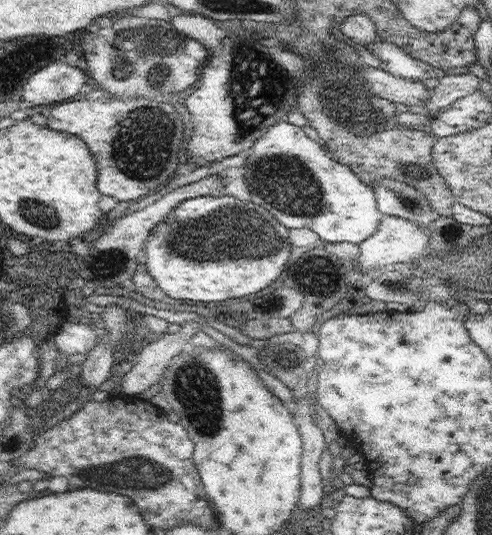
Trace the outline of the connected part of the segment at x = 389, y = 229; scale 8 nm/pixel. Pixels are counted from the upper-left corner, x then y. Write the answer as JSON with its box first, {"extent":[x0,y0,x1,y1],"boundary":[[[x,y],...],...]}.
{"extent":[353,215,429,276],"boundary":[[[382,215],[380,225],[374,234],[359,243],[359,255],[355,258],[353,265],[359,273],[371,276],[376,267],[390,265],[390,263],[402,263],[402,261],[410,261],[410,259],[420,259],[416,255],[424,253],[424,249],[428,249],[429,245],[429,227],[416,227],[416,223],[410,223],[408,219]]]}

